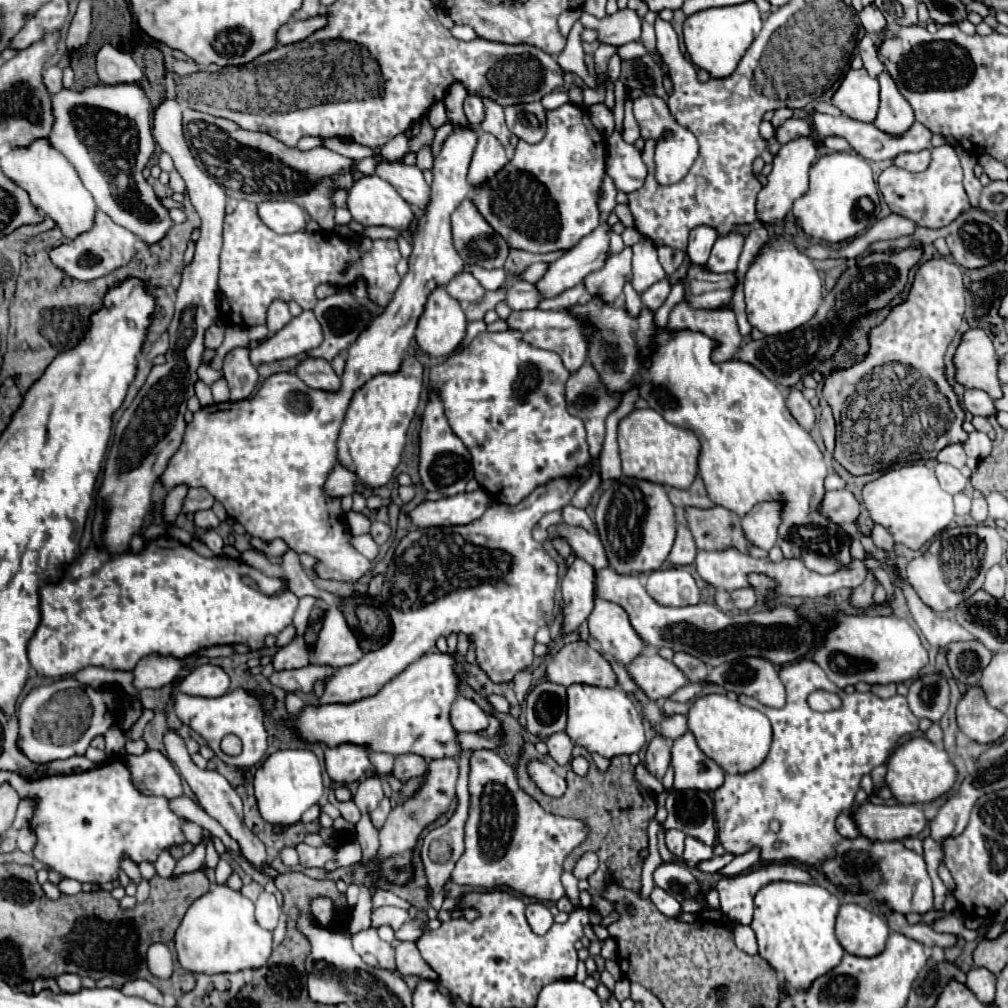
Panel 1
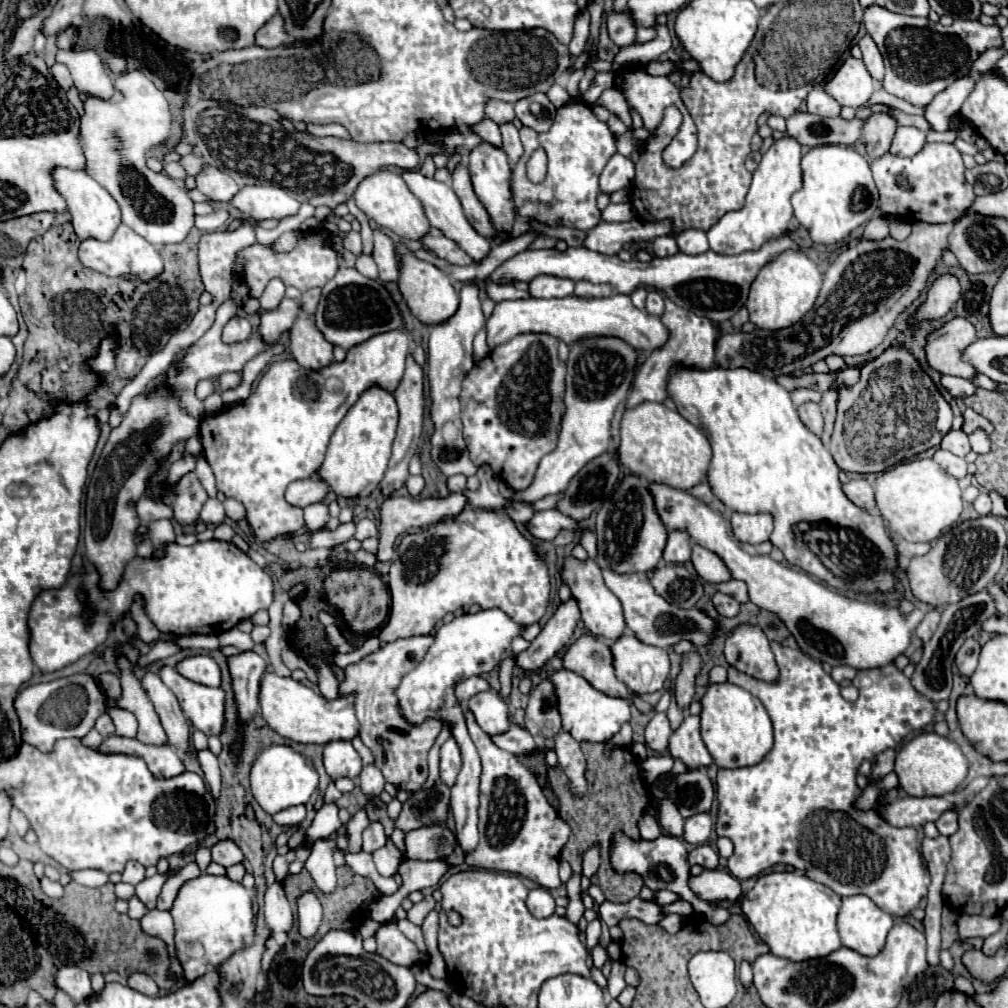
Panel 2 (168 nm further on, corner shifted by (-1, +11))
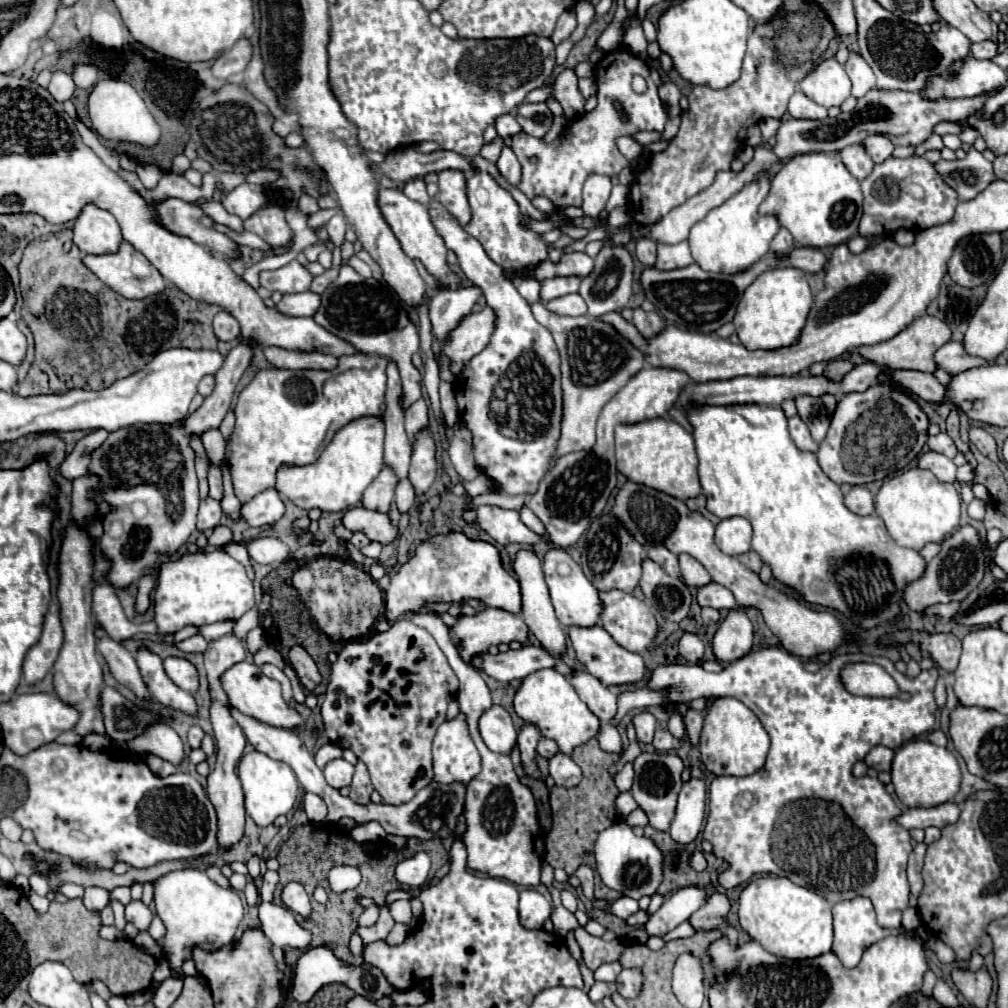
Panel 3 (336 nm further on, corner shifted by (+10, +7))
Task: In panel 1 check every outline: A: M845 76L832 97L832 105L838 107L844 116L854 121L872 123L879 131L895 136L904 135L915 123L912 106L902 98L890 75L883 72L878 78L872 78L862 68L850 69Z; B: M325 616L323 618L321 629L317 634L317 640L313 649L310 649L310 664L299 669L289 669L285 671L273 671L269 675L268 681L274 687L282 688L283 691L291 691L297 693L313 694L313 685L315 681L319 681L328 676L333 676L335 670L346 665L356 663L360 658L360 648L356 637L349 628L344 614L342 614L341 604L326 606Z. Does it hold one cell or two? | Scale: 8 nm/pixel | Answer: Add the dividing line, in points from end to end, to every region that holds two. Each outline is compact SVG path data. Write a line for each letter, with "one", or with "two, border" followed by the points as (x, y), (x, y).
A: two, border (877, 78), (879, 100), (877, 112), (872, 123)
B: two, border (310, 664), (326, 665), (334, 670)

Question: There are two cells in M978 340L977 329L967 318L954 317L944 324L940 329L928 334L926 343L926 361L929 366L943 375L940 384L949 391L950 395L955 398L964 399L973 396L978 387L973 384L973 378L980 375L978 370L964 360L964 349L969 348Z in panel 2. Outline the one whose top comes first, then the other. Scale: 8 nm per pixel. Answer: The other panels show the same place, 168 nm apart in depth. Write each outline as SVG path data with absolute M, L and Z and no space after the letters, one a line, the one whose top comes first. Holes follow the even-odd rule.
M954 317L940 329L928 334L926 361L942 375L973 380L978 370L964 360L964 349L978 340L977 329L967 318Z
M948 375L942 377L940 384L949 391L952 397L964 399L973 396L978 390L977 385L973 384L972 380Z

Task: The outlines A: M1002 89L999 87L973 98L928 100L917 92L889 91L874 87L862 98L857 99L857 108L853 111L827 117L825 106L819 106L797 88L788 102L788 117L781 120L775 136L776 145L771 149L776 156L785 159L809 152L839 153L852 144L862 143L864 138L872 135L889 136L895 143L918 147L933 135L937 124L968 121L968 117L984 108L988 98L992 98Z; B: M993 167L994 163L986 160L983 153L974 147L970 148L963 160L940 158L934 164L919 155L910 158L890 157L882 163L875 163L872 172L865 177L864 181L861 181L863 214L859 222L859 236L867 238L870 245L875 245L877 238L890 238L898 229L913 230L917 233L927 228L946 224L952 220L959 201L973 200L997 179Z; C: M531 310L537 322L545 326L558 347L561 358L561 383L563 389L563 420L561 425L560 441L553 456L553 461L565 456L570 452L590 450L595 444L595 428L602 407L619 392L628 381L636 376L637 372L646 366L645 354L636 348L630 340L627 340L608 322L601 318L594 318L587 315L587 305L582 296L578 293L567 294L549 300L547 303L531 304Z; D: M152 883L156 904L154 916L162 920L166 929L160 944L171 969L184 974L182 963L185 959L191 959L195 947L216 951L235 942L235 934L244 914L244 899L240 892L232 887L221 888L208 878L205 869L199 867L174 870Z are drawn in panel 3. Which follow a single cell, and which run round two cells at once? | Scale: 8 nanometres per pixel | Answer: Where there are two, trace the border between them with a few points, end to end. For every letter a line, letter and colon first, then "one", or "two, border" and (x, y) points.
A: two, border (788, 117), (810, 119), (827, 117)
B: two, border (935, 164), (934, 169), (955, 192), (958, 201)
C: two, border (545, 303), (544, 306), (549, 311), (555, 313), (571, 316), (586, 315)
D: one

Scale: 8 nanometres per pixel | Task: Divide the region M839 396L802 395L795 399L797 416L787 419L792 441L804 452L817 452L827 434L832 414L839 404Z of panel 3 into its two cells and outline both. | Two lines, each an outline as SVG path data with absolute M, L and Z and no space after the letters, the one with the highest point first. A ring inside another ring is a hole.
M829 393L823 396L802 395L795 399L797 415L807 424L810 435L817 444L821 444L827 434L839 399L839 396Z
M798 415L787 419L787 424L796 448L799 448L800 451L813 453L819 450L819 444L813 440L807 424L804 424Z

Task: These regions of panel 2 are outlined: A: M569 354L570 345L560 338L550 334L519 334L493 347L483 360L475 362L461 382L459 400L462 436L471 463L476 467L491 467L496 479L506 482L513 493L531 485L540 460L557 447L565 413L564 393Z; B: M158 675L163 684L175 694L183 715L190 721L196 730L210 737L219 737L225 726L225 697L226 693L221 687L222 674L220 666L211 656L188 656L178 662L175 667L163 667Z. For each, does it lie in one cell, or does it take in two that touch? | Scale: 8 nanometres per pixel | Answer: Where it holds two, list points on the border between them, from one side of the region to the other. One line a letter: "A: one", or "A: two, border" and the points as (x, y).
A: one
B: two, border (175, 669), (197, 683), (220, 687)

